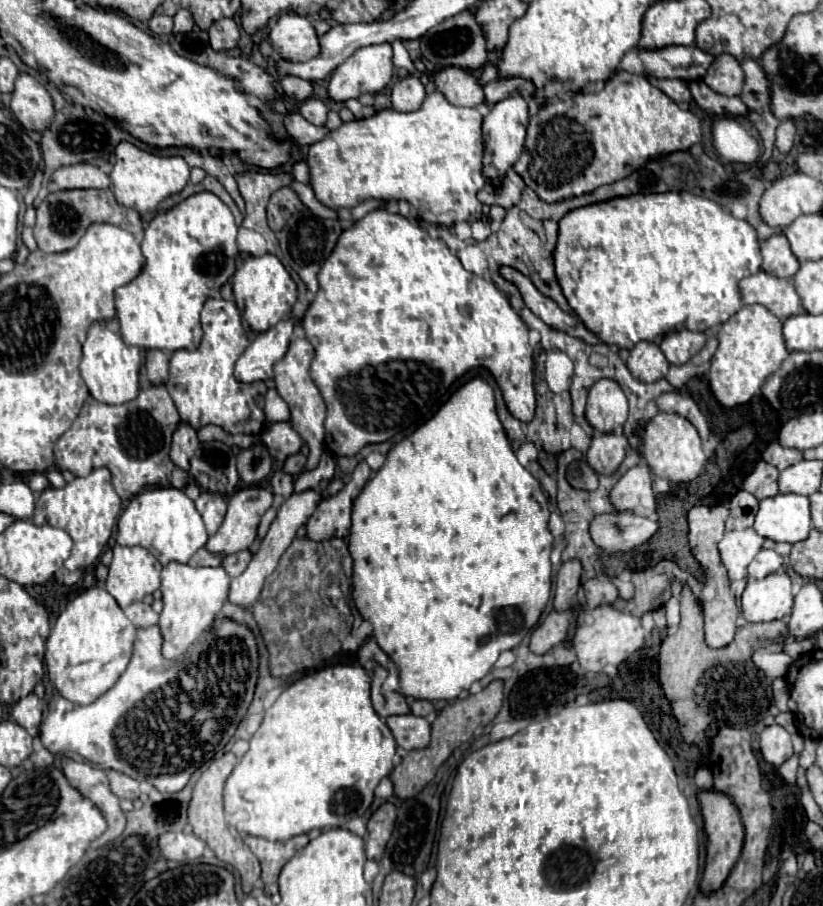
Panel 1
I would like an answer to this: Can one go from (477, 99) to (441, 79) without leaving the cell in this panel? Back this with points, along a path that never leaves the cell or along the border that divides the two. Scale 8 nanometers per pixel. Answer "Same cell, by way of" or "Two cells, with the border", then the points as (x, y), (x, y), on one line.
Same cell, by way of (451, 86), (440, 82)

